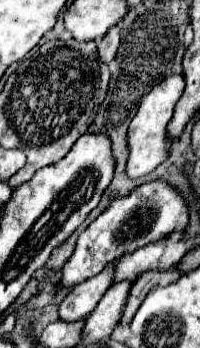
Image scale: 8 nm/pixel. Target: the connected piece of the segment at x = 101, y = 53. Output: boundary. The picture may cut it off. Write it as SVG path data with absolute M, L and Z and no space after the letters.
M112 27L112 31L98 43L98 57L102 63L110 63L114 57L116 57L116 49L118 49L118 41L120 41L120 35L118 35L118 27Z

